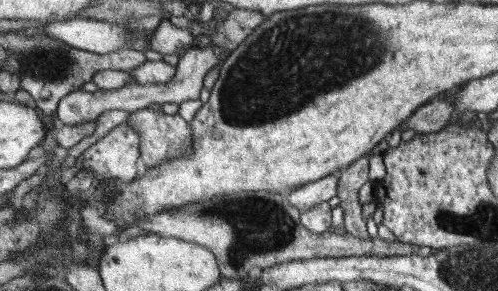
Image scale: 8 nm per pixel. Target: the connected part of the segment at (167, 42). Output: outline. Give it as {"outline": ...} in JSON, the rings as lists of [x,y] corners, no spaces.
{"outline":[[[162,19],[158,29],[148,39],[148,49],[162,53],[162,55],[174,55],[174,53],[180,51],[180,57],[182,57],[192,47],[196,47],[194,33],[188,31],[188,29],[174,27],[168,19]]]}

